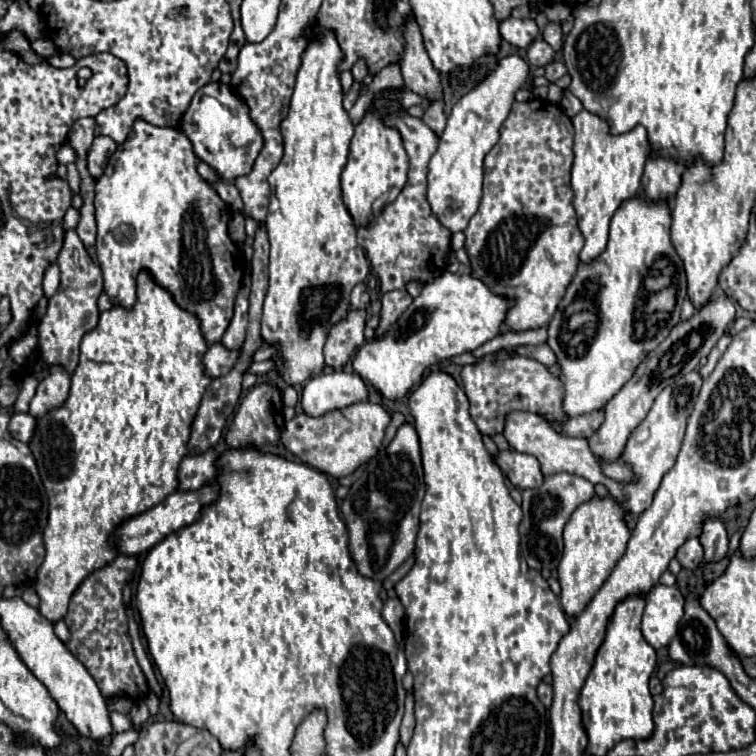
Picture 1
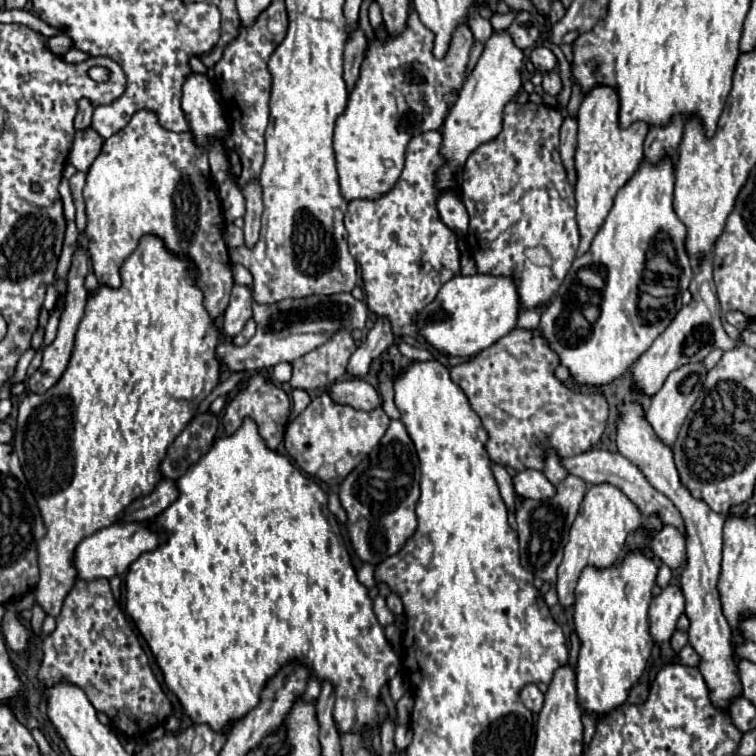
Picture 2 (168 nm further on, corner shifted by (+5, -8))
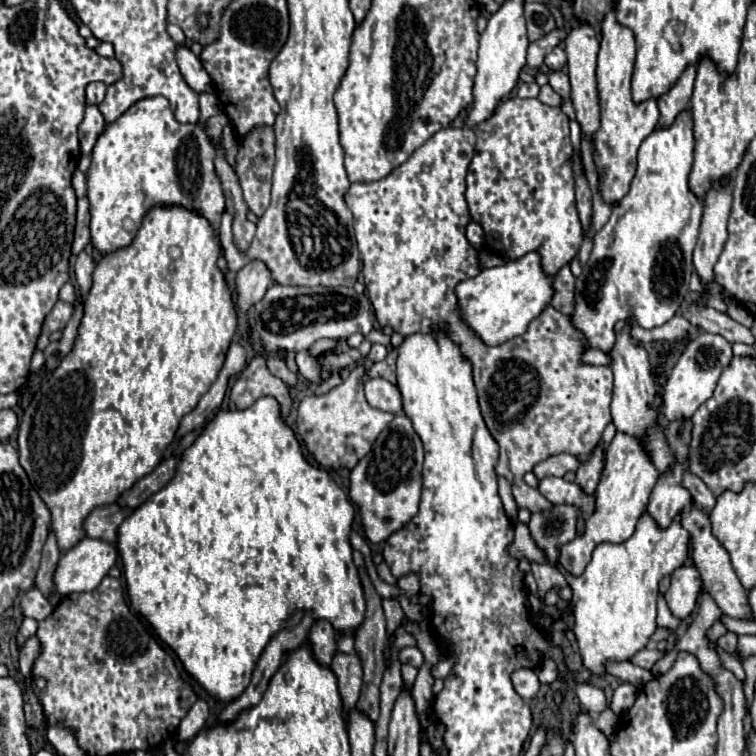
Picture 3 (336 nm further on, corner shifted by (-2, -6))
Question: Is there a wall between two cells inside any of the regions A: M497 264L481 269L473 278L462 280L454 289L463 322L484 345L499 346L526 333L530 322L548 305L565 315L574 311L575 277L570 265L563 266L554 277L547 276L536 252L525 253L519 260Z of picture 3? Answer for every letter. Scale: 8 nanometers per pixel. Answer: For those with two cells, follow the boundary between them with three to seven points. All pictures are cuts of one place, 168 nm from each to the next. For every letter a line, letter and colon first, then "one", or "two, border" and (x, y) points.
A: two, border (553, 277), (552, 295), (549, 304)

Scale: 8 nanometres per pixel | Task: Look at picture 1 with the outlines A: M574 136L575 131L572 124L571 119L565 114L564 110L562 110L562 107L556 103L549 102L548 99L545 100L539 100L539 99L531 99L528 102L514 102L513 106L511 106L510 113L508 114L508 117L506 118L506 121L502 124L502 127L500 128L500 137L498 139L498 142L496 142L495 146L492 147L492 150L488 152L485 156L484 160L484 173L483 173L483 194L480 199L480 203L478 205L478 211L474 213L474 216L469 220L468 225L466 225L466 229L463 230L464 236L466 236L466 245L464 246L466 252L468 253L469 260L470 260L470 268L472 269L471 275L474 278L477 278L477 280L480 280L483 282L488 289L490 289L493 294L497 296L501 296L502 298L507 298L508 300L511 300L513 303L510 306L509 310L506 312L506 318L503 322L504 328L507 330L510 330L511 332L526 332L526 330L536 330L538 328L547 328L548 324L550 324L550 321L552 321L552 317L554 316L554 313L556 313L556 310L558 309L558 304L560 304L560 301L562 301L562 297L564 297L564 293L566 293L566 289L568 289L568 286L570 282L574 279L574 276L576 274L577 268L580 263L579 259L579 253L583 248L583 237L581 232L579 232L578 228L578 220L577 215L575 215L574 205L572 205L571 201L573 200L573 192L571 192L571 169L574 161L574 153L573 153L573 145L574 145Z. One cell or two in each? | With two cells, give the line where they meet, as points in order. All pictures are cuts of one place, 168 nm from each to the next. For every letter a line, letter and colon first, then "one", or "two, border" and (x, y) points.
A: one

